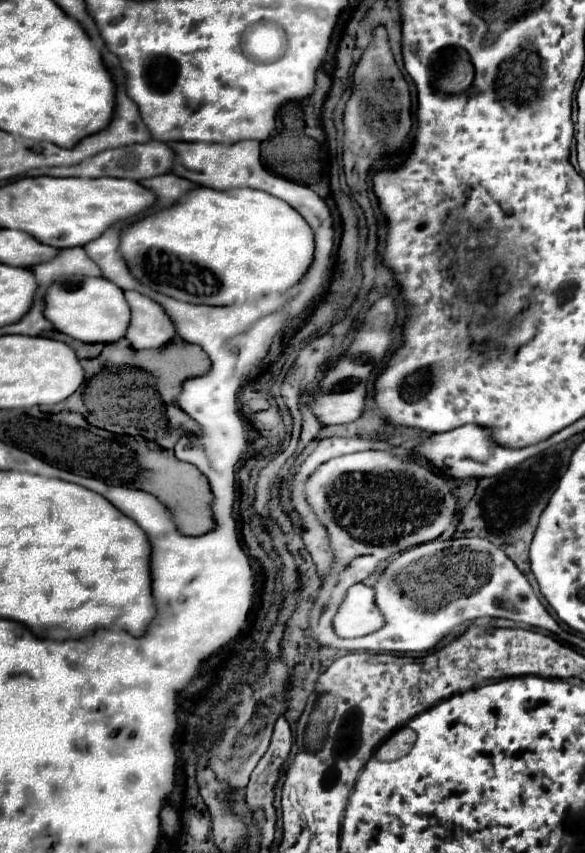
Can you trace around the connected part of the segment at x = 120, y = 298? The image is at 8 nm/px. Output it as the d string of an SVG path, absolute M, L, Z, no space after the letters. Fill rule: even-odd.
M64 275L52 281L44 293L44 317L54 329L84 343L112 343L124 337L130 323L130 307L126 305L122 289L104 277L88 275Z

